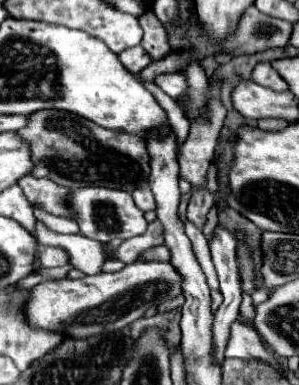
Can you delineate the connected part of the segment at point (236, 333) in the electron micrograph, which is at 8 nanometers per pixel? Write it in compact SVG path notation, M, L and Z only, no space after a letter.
M234 321L230 327L230 339L224 351L224 357L240 357L240 359L270 359L274 367L278 367L274 355L266 349L264 343L258 341L256 331Z

